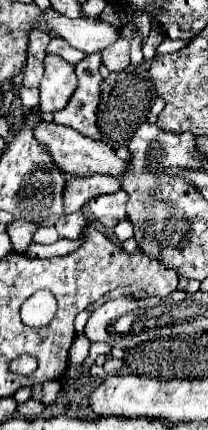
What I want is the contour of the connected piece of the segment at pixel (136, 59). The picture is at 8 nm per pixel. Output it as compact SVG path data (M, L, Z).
M135 33L133 41L131 41L131 64L135 67L143 63L143 53L141 53L141 37L139 33Z

